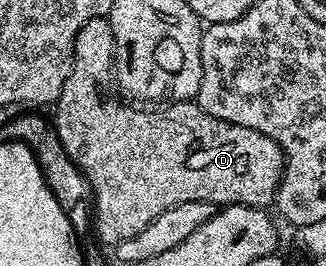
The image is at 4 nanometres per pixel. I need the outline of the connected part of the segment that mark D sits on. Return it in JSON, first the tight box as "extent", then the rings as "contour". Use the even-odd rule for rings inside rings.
{"extent":[55,17,285,246],"contour":[[[106,17],[91,18],[91,22],[83,22],[83,30],[75,34],[75,54],[73,55],[73,65],[71,74],[67,74],[67,82],[63,82],[63,90],[59,94],[55,111],[57,120],[55,127],[59,142],[63,142],[63,150],[76,163],[81,165],[81,170],[89,180],[91,189],[91,204],[95,209],[95,232],[96,239],[105,246],[115,246],[120,240],[135,238],[139,230],[147,230],[159,214],[171,210],[171,206],[179,206],[183,202],[207,202],[214,206],[228,206],[231,204],[246,204],[252,208],[268,209],[277,199],[277,187],[281,185],[281,178],[285,174],[285,152],[267,134],[259,134],[259,130],[251,130],[247,126],[239,126],[231,122],[223,122],[211,114],[207,114],[196,102],[165,102],[160,106],[138,106],[133,102],[120,104],[118,89],[115,87],[115,77],[113,75],[113,51],[115,42],[111,34],[111,26]]]}

